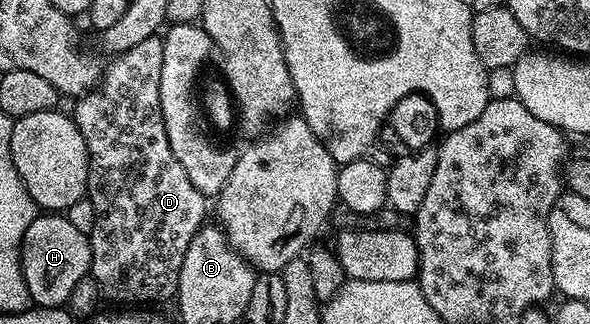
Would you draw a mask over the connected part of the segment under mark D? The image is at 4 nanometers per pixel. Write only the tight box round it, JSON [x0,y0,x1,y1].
[71,36,206,304]

